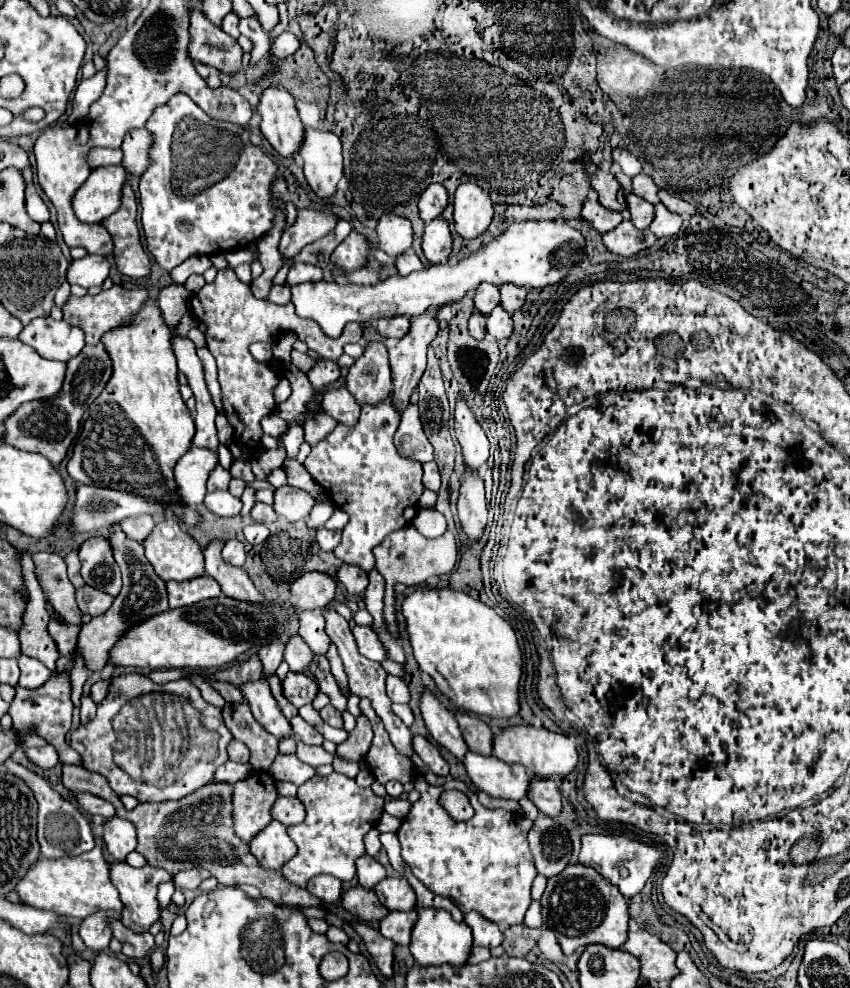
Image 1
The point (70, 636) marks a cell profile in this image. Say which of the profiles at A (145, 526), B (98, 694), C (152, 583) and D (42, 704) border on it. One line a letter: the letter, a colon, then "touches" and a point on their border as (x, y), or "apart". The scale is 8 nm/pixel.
A: apart
B: apart
C: touches (76, 644)
D: apart

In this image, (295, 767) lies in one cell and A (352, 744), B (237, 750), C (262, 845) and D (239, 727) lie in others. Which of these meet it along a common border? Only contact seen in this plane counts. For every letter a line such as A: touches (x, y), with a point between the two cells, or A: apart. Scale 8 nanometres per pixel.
A: apart
B: apart
C: apart
D: touches (272, 761)

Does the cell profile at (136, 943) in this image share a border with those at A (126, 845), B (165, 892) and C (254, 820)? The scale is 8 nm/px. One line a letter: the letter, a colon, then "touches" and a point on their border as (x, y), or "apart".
A: apart
B: apart
C: apart

